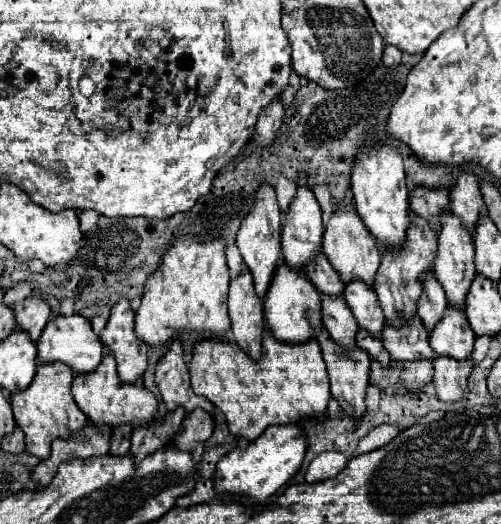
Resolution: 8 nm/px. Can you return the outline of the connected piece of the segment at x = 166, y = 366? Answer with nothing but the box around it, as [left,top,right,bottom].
[155,339,215,415]

